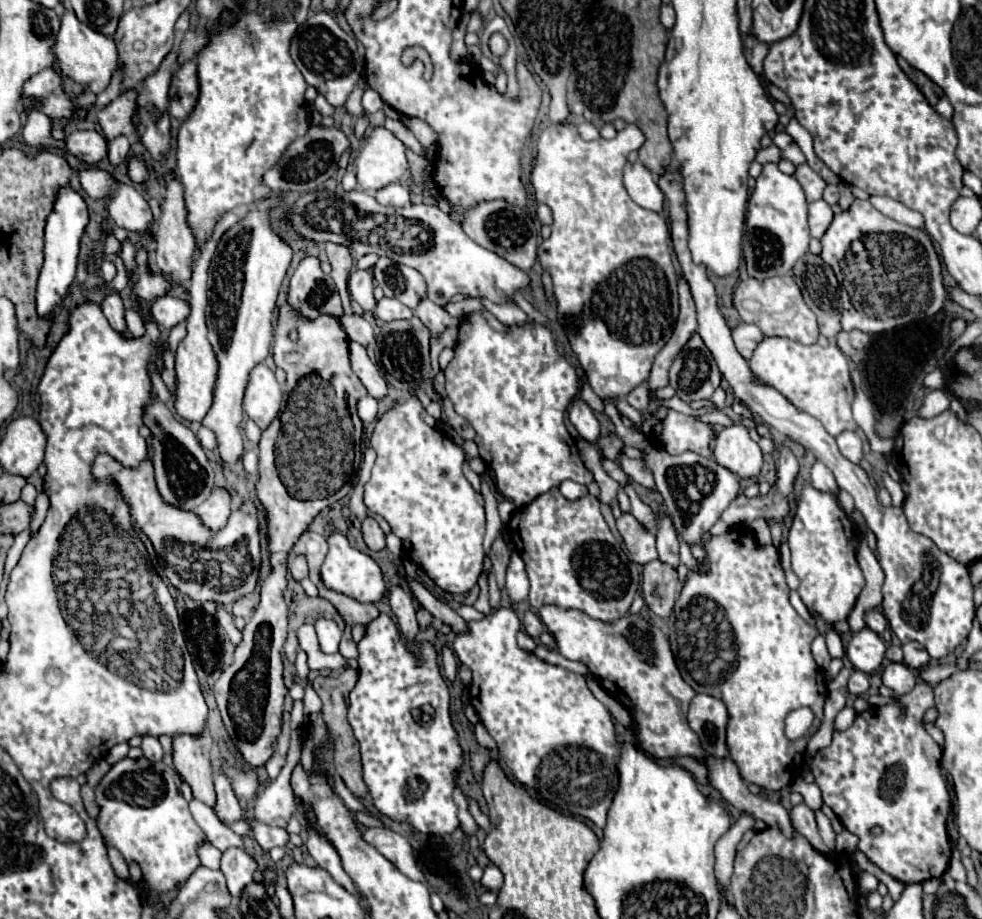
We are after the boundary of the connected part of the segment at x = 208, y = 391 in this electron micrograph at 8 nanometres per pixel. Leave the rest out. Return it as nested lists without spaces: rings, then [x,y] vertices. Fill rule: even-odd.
[[[227,212],[215,226],[213,236],[209,242],[201,248],[201,256],[193,268],[193,276],[189,282],[189,294],[191,294],[191,314],[187,318],[187,336],[177,348],[175,356],[175,370],[177,370],[177,392],[175,392],[175,408],[181,418],[189,422],[201,422],[203,416],[207,414],[207,408],[211,408],[213,400],[213,390],[215,390],[215,376],[219,372],[219,362],[215,360],[215,352],[207,340],[207,326],[205,326],[205,306],[207,306],[207,268],[211,254],[215,252],[215,244],[221,238],[225,230],[229,230],[237,222],[235,212]]]

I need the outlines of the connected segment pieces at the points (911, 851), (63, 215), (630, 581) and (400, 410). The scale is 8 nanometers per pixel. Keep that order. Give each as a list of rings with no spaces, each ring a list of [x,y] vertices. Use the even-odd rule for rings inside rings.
[[[919,682],[911,692],[897,698],[893,704],[871,706],[857,714],[851,728],[845,732],[833,732],[833,742],[821,748],[811,764],[815,784],[823,792],[823,802],[837,814],[843,826],[859,836],[859,850],[869,852],[869,860],[883,866],[883,872],[893,878],[905,878],[905,882],[925,882],[935,878],[935,856],[937,856],[937,878],[947,870],[951,858],[951,846],[945,830],[947,816],[951,812],[951,796],[947,780],[941,774],[941,746],[925,732],[921,718],[927,708],[935,704],[933,688]],[[901,708],[905,708],[905,720],[899,718]],[[881,826],[881,836],[871,836],[871,828]]]
[[[71,186],[59,188],[55,192],[55,204],[51,214],[47,216],[45,224],[45,262],[37,280],[37,312],[39,316],[49,316],[65,296],[69,294],[69,288],[75,280],[75,268],[77,268],[77,258],[79,258],[79,240],[85,232],[85,226],[89,222],[87,214],[87,204],[83,202],[81,194],[77,194]]]
[[[553,488],[513,512],[507,532],[515,550],[525,560],[531,582],[531,608],[539,610],[543,604],[553,604],[563,610],[585,612],[605,624],[625,616],[639,590],[641,572],[621,550],[599,506],[601,502],[591,494],[579,500],[567,500]]]
[[[411,396],[377,420],[371,436],[377,460],[365,484],[365,504],[389,522],[403,540],[403,554],[439,588],[467,594],[483,570],[485,500],[463,476],[463,450],[445,432],[427,426],[421,420],[421,410],[421,400]]]

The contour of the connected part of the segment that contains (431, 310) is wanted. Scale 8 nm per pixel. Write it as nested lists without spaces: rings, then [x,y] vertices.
[[[421,300],[415,316],[429,328],[431,336],[439,336],[447,330],[447,326],[459,326],[459,318],[445,312],[441,306],[433,304],[431,300]]]

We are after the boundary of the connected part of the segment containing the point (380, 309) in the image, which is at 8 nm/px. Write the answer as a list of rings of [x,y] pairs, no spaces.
[[[383,298],[383,300],[377,302],[375,316],[377,316],[381,322],[405,320],[405,318],[411,318],[411,316],[413,316],[413,310],[407,308],[405,304],[401,304],[401,302],[395,300],[395,298]]]

